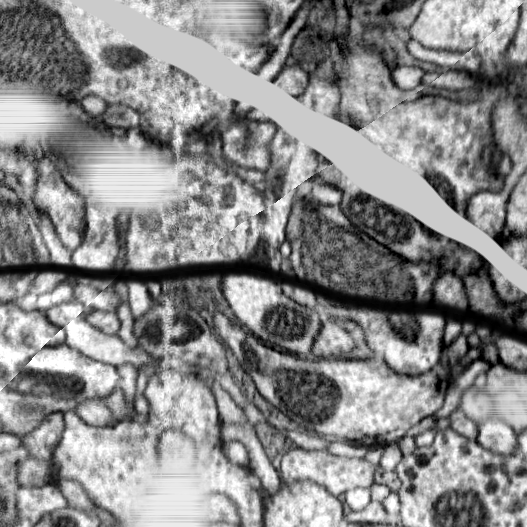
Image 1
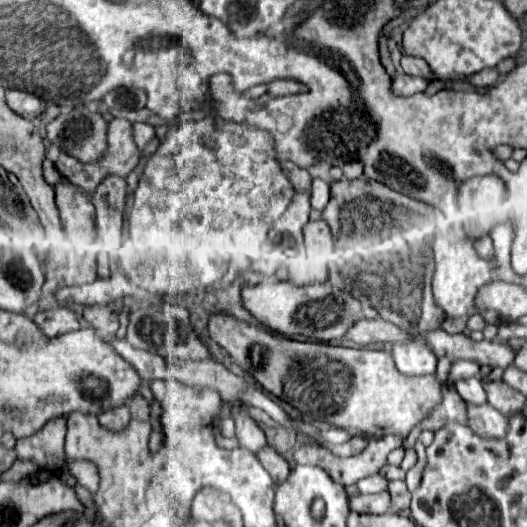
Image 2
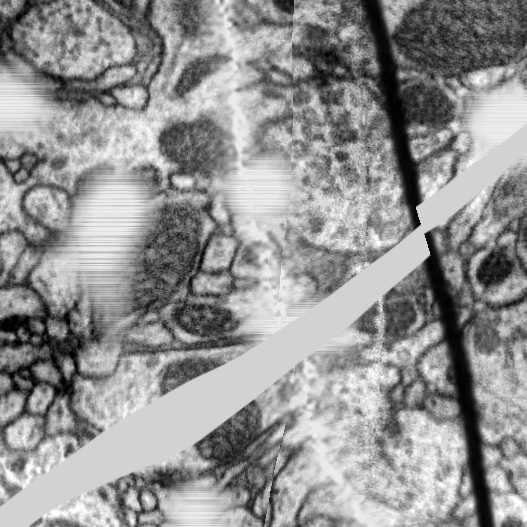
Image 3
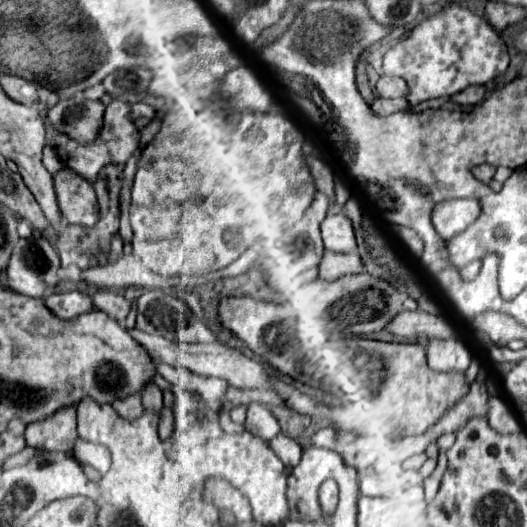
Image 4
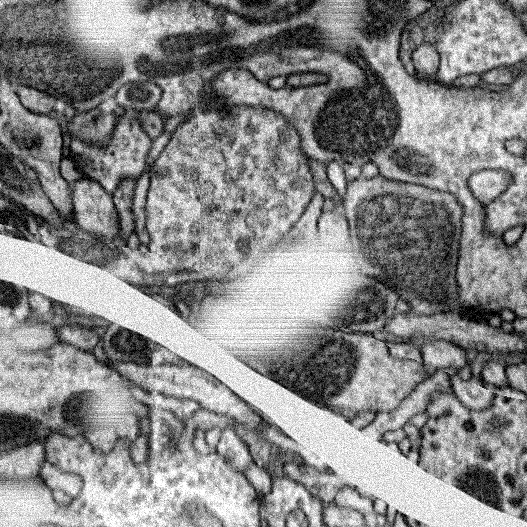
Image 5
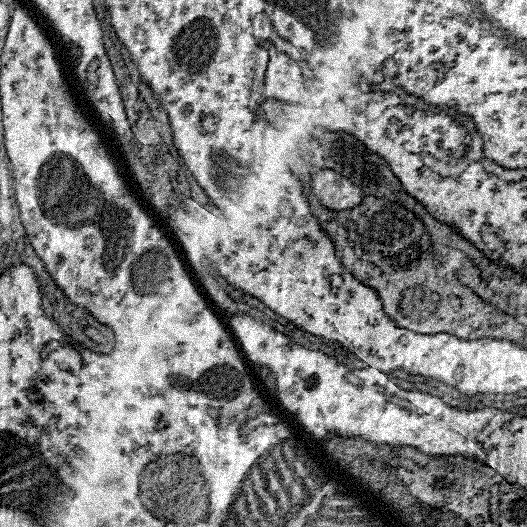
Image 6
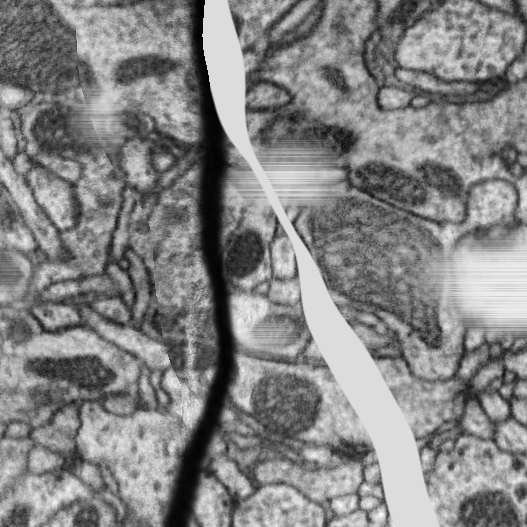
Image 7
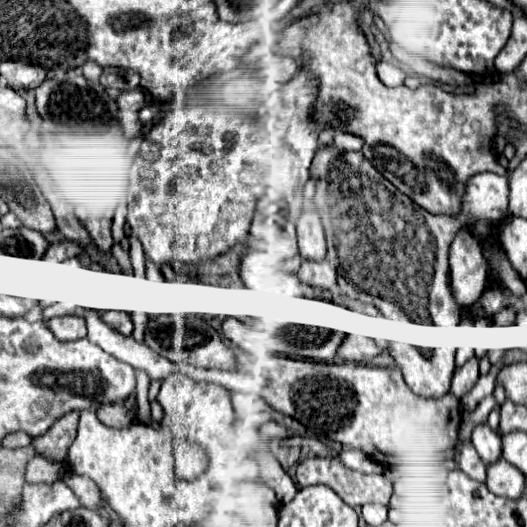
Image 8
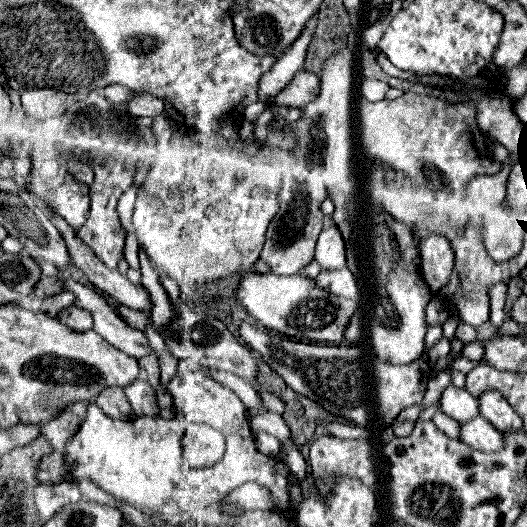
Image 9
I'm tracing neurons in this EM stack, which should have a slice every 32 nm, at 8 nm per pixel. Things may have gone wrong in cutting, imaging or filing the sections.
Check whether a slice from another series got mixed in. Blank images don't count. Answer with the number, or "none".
6

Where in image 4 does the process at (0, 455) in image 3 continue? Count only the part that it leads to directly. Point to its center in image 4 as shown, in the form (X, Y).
(502, 495)

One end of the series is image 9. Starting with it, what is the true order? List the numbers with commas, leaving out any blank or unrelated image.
9, 1, 8, 7, 3, 2, 4, 5

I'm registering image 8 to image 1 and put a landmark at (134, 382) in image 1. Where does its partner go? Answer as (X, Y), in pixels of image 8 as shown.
(148, 384)

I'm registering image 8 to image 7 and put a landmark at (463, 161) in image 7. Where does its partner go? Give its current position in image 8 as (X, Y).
(456, 152)

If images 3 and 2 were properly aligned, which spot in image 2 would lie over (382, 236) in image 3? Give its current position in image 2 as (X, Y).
(152, 275)

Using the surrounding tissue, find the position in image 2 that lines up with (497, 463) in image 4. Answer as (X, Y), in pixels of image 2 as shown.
(476, 460)

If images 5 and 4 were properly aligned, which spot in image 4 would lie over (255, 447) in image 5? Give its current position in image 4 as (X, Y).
(285, 421)

